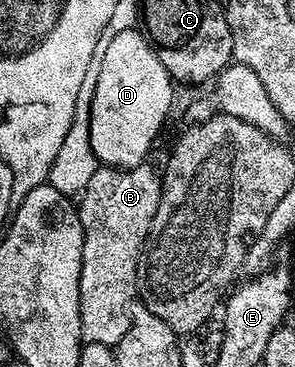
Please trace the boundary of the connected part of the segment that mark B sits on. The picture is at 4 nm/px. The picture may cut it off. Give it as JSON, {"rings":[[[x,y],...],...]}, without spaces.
{"rings":[[[101,165],[98,166],[95,177],[91,177],[91,181],[87,181],[87,189],[79,196],[79,210],[81,213],[81,224],[83,225],[83,265],[81,266],[81,276],[79,277],[79,305],[81,306],[81,338],[85,343],[98,343],[99,345],[116,348],[117,342],[123,337],[123,333],[127,333],[127,329],[129,328],[129,316],[127,312],[130,305],[134,303],[139,295],[139,264],[143,259],[145,238],[149,236],[151,221],[159,209],[161,180],[162,176],[158,172],[156,175],[149,168],[149,165],[130,167],[128,169],[118,169]]]}

